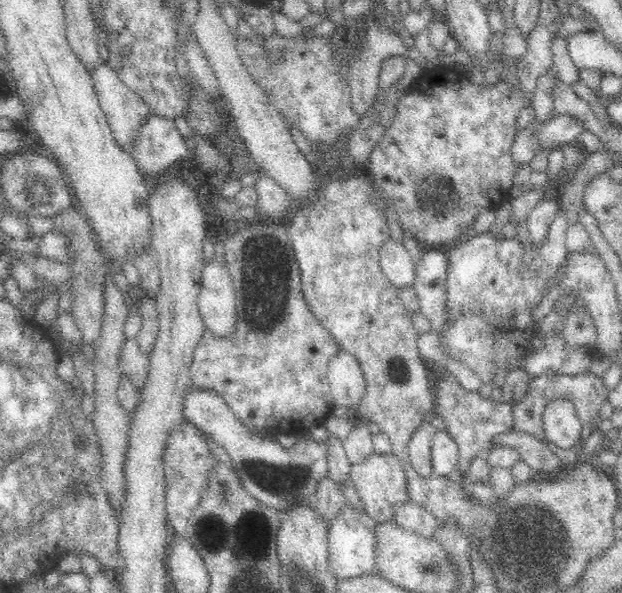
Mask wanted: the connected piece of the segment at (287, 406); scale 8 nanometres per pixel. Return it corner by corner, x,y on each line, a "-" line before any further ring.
251,221
247,222
245,227
239,228
234,234
222,235
222,240
224,242
224,256
221,261
227,266
231,274
232,285
236,292
237,323
235,323
235,329
229,335
225,335
225,337
212,334
207,328
203,329
203,333
201,333
197,345
195,345
189,369
192,385
218,393
225,404
231,408
231,411
235,414
235,418
248,428
267,427
272,432
294,435
296,437
300,434
305,435
310,427
319,426
332,413
332,393
327,379
327,365
329,359
337,353
336,339
319,323
319,320
313,315
309,304
305,301
300,280
300,269
298,268
287,227
269,222
256,225
255,222
252,224

